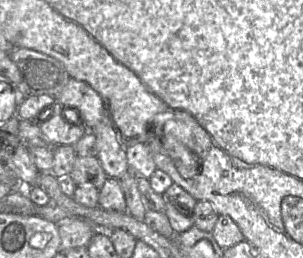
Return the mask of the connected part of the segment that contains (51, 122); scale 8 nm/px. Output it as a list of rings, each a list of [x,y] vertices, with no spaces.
[[[56,101],[48,116],[40,122],[40,129],[52,144],[73,146],[88,132],[82,119],[78,121],[75,115],[73,110],[64,110]]]

